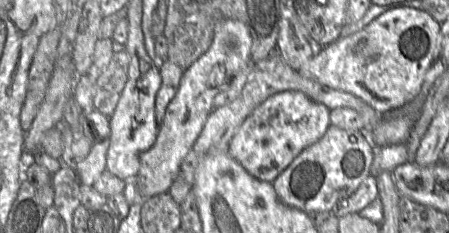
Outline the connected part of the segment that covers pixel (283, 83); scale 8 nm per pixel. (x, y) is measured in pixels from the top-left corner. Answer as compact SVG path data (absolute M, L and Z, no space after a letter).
M275 52L271 54L269 57L259 61L258 63L255 63L253 66L253 70L248 78L247 83L245 84L241 94L238 96L236 100L234 100L232 103L225 105L223 107L219 107L216 109L213 109L213 111L210 113L209 117L207 118L207 121L202 129L202 132L200 133L199 137L195 141L192 149L189 151L189 153L186 155L184 160L181 163L179 173L172 183L171 187L168 190L168 193L172 196L174 201L181 205L183 201L185 200L186 196L193 191L194 182L195 182L195 173L198 168L198 164L200 163L200 159L203 159L205 156L216 153L220 151L227 151L227 147L233 138L233 136L236 134L237 130L240 128L240 126L243 124L243 122L246 120L246 118L264 101L266 101L270 96L275 95L277 93L283 92L283 91L301 91L304 94L306 94L308 97L313 99L316 102L322 103L325 106L327 106L330 110L341 108L341 107L348 107L351 109L354 109L358 114L362 117L364 122L364 130L368 133L369 139L370 139L370 133L375 128L376 124L379 122L381 118L381 114L379 114L377 111L375 111L371 106L369 106L367 103L365 103L360 98L340 90L335 90L332 88L329 88L327 86L324 86L317 82L314 79L303 77L299 74L297 70L294 70L291 68L282 58L281 56Z

